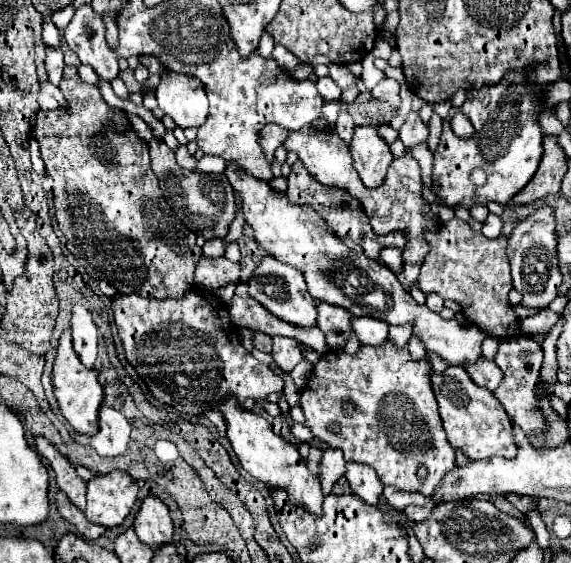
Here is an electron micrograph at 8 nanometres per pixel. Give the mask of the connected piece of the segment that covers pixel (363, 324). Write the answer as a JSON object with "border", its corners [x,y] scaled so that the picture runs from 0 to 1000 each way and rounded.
{"border":[[[620,563],[616,577],[620,577],[623,599],[630,602],[630,609],[662,613],[662,609],[676,606],[676,599],[680,599],[680,577],[676,574],[662,574],[662,567]]]}

